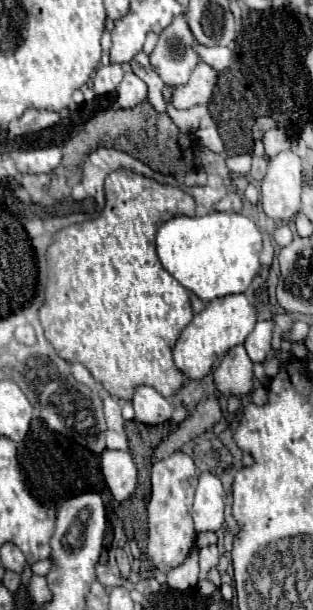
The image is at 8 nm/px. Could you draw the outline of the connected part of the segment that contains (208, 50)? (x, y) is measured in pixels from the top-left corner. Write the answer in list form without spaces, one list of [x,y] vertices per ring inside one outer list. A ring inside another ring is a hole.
[[[194,43],[194,51],[198,53],[200,61],[208,63],[210,67],[214,67],[218,71],[230,67],[230,63],[232,63],[232,51],[226,47],[202,47],[202,45]]]

